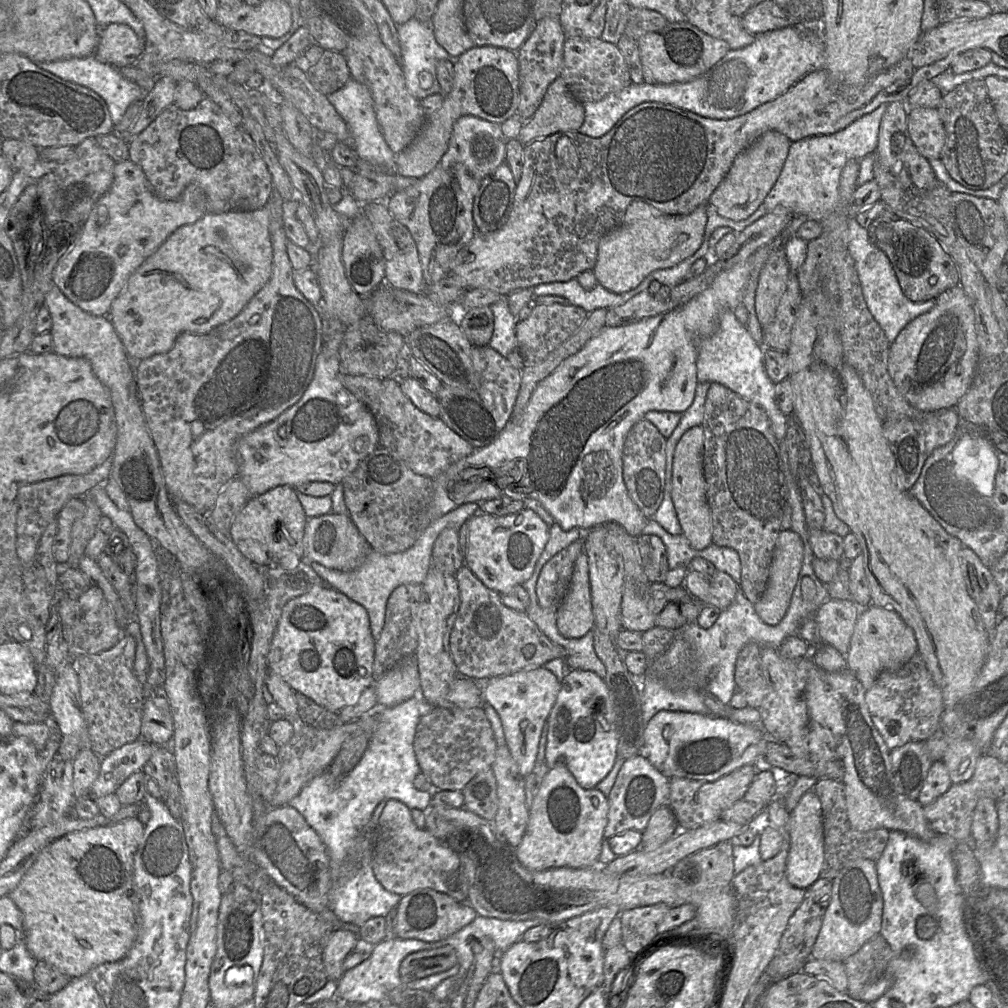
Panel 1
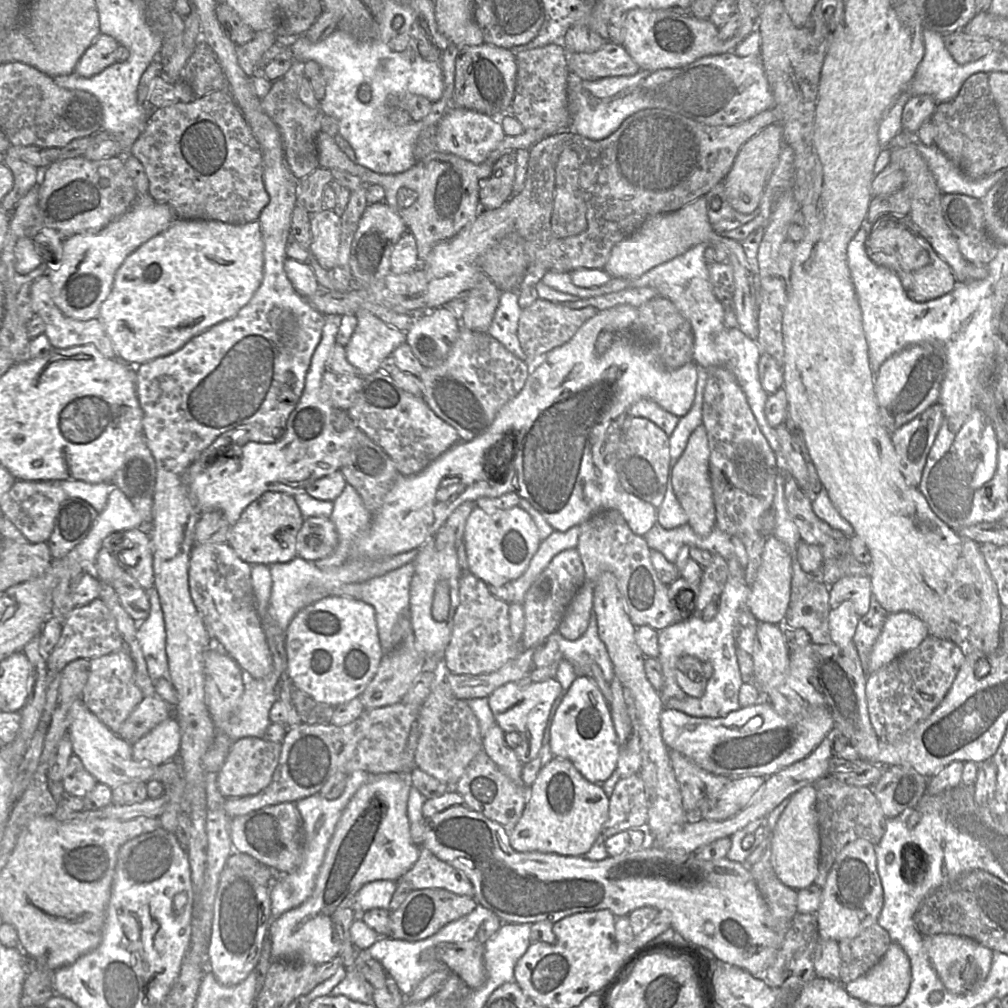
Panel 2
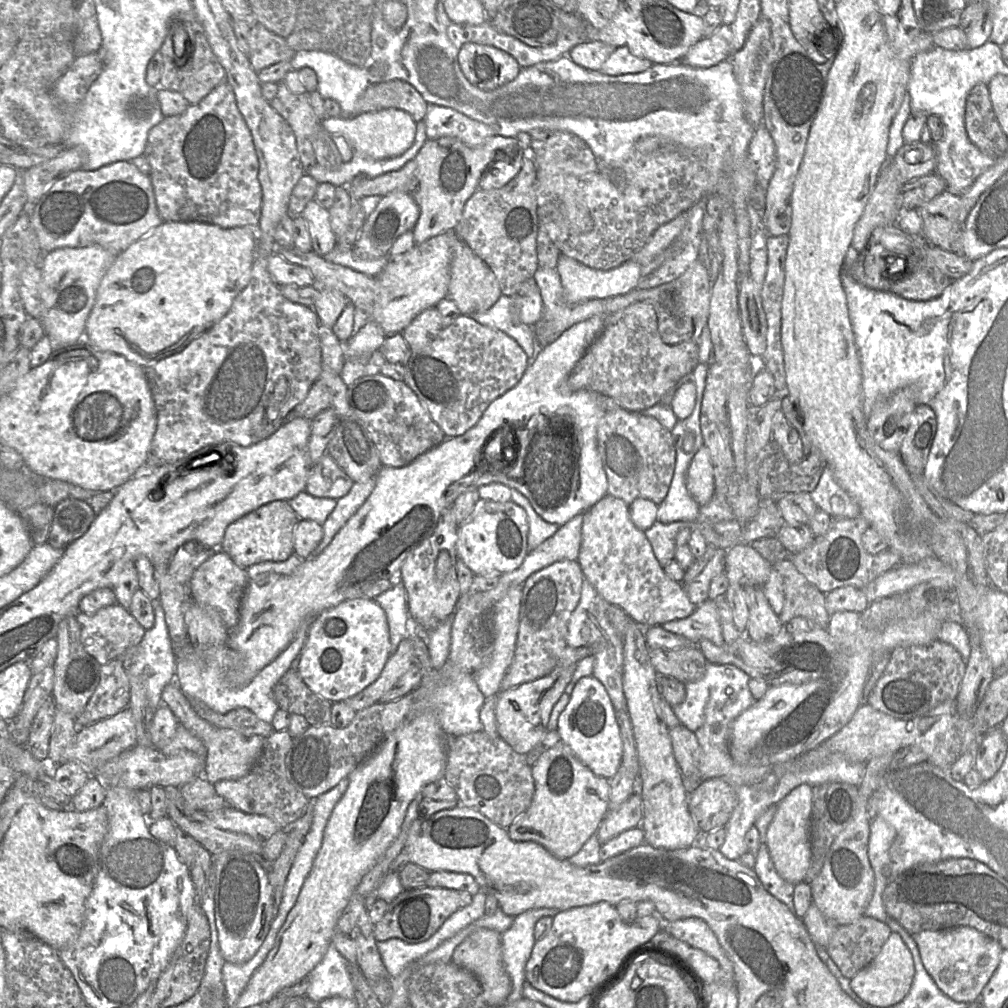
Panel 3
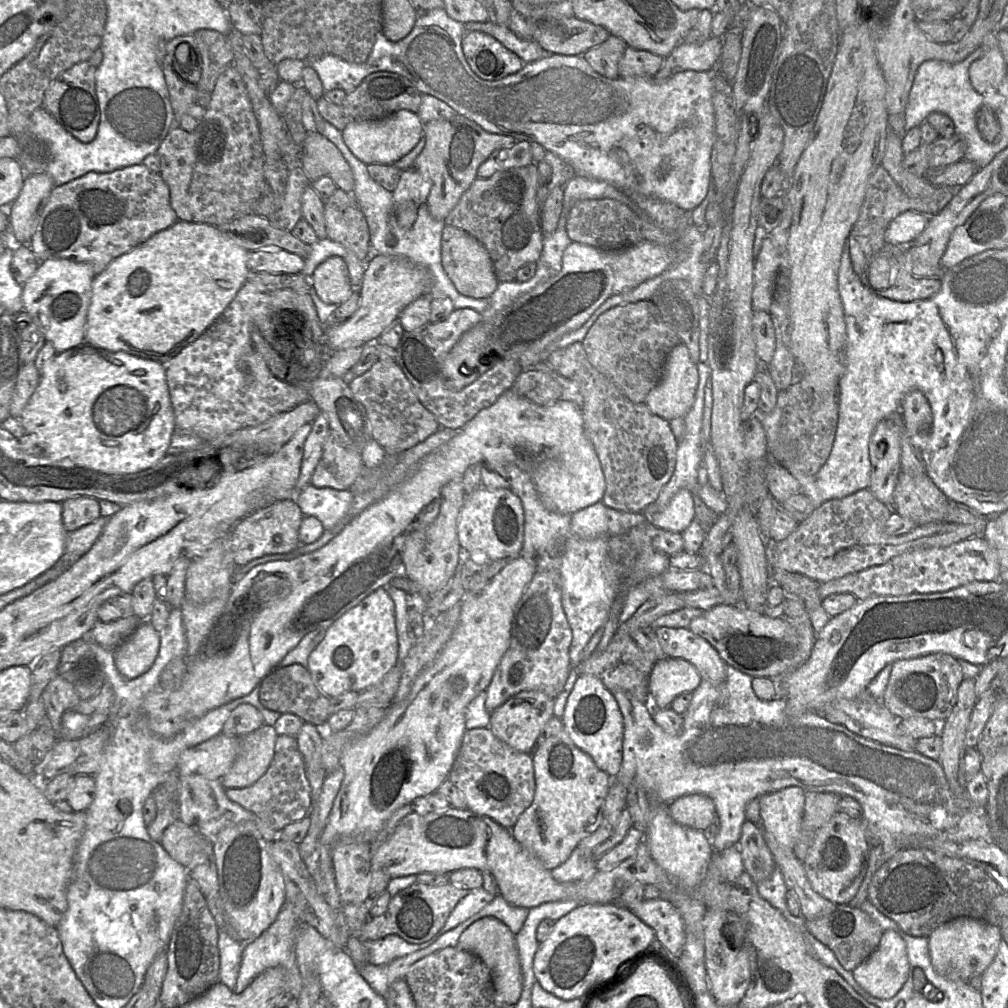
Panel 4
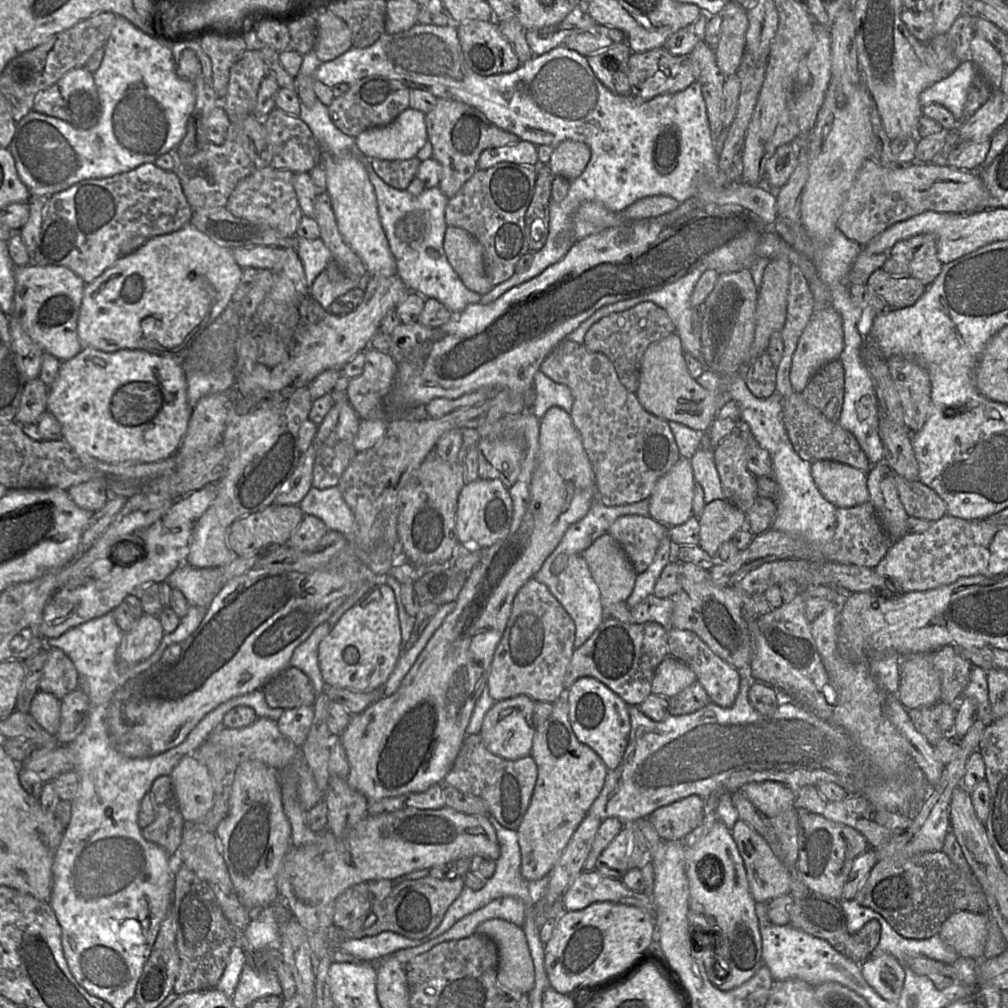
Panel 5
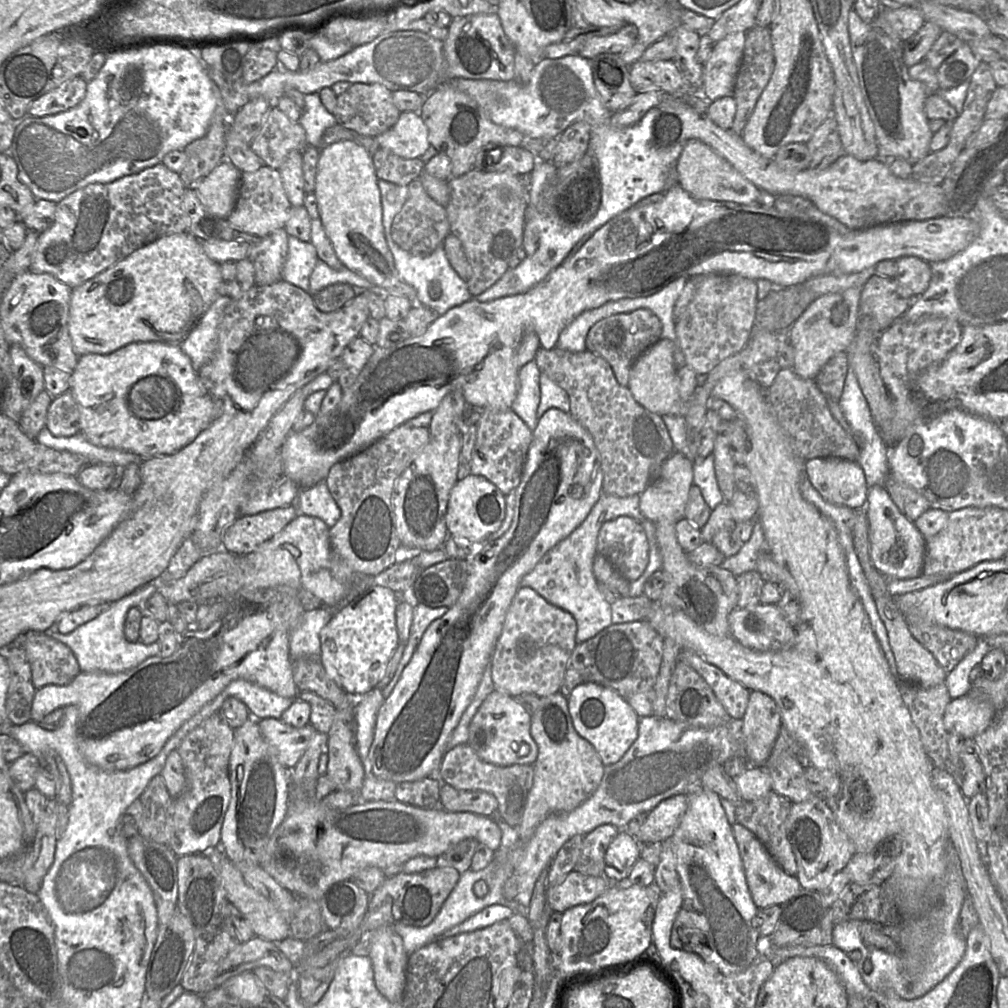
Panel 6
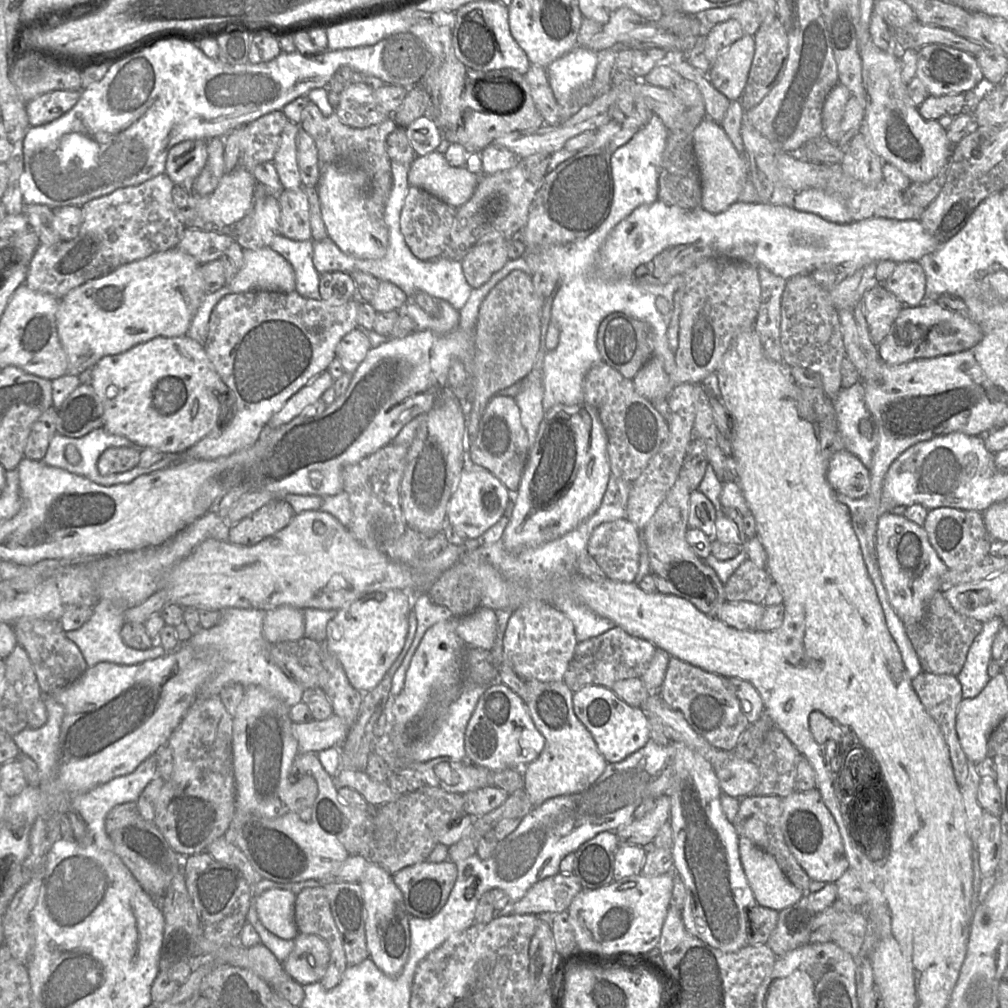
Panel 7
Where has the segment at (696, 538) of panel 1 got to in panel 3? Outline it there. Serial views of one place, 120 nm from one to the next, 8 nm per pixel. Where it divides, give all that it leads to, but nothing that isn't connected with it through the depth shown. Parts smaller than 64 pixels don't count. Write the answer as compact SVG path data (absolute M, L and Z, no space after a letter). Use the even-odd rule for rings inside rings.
M702 445L693 456L686 472L686 486L700 505L709 503L715 493L713 466L707 447Z

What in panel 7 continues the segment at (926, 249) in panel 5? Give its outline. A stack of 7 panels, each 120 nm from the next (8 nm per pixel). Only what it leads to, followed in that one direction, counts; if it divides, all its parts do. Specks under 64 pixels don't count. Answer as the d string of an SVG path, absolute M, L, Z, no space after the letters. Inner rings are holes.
M903 261L883 284L904 306L919 306L925 296L925 271L918 261Z

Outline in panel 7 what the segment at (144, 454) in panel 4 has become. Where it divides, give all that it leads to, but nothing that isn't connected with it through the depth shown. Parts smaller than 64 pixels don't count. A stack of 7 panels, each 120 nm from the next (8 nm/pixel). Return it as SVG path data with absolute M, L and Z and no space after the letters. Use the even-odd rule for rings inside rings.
M187 335L173 338L159 336L136 344L124 352L107 355L101 358L91 368L91 372L90 385L93 387L103 405L103 428L110 434L127 438L133 445L141 450L149 447L164 452L165 454L182 453L219 427L219 411L220 409L224 410L226 408L226 392L229 391L227 385L216 372L205 352L204 346Z

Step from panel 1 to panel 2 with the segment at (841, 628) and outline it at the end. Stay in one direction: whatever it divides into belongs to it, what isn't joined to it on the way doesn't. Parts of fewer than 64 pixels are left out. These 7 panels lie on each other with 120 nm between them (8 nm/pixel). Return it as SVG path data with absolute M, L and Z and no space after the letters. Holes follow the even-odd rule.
M850 601L842 602L829 612L829 629L833 643L846 646L853 641L860 616Z

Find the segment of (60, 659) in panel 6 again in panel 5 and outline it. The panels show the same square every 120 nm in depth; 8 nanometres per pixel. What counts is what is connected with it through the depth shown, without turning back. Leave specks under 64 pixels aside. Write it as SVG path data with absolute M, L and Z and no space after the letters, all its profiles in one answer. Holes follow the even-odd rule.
M47 647L48 657L39 681L39 690L61 700L78 688L78 671L69 656L59 648Z

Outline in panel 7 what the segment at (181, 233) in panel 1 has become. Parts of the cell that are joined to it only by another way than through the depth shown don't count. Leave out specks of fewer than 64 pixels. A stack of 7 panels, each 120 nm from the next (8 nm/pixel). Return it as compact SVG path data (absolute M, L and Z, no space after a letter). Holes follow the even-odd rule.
M175 247L124 264L71 289L59 300L56 314L59 340L68 361L66 374L78 376L86 369L91 369L101 358L124 352L155 337L185 336L207 295L201 265L193 256Z

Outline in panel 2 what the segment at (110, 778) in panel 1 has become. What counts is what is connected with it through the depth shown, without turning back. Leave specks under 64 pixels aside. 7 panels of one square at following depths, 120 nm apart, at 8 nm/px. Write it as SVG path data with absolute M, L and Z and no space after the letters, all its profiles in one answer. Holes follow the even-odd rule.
M170 716L132 744L132 757L137 762L147 761L153 766L159 766L177 756L180 748L180 740L180 726L175 717Z

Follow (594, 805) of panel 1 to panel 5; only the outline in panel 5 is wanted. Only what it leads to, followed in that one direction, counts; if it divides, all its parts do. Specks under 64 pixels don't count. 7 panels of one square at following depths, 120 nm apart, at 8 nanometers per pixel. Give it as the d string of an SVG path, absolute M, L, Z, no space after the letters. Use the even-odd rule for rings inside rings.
M560 697L542 725L537 725L531 757L538 768L530 805L516 830L521 851L521 875L527 882L548 876L581 822L600 795L608 769L602 759L576 738L569 721L568 702Z

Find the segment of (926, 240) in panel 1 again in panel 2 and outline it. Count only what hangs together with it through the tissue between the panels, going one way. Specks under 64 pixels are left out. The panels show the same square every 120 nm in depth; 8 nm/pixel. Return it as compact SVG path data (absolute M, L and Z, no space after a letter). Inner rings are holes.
M928 249L929 262L915 271L905 271L900 267L897 275L900 278L901 284L910 299L916 302L927 302L932 299L939 298L951 292L957 286L957 279L951 267L935 252Z

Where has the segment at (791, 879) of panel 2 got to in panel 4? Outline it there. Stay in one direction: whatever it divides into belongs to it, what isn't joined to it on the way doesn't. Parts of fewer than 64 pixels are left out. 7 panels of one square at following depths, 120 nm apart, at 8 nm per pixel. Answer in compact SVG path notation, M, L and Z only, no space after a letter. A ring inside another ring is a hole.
M790 786L758 798L761 827L793 851L800 832L805 794L802 788Z

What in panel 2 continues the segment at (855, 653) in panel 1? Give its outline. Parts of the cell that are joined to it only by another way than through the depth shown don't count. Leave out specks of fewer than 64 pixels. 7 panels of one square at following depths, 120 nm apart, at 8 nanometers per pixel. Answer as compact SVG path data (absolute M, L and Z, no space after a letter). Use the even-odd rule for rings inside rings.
M909 612L888 614L866 667L868 675L888 664L902 653L919 646L929 635L927 625Z

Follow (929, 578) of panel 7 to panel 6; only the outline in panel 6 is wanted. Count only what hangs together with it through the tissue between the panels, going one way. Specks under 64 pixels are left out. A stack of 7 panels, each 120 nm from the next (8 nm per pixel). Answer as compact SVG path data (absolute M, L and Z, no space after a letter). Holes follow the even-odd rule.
M883 485L869 488L865 514L868 519L870 558L876 569L887 579L910 579L922 574L925 538L897 507Z

